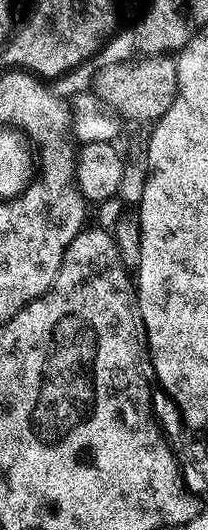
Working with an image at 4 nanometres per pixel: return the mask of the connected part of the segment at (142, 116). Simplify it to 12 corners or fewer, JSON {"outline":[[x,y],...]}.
{"outline":[[171,54],[108,63],[91,90],[121,120],[155,124],[176,97]]}

